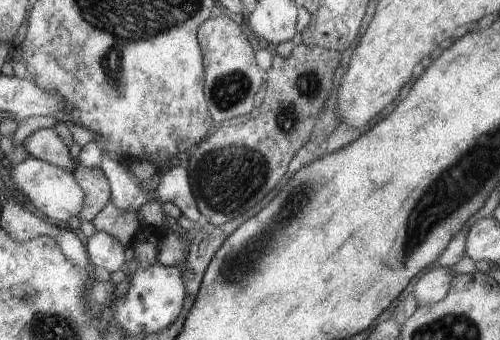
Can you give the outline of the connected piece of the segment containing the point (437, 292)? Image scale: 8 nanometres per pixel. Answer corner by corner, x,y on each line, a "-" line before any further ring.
437,262
418,275
412,286
418,306
433,304
445,298
453,276
453,273
449,275
447,272
448,268
446,262

